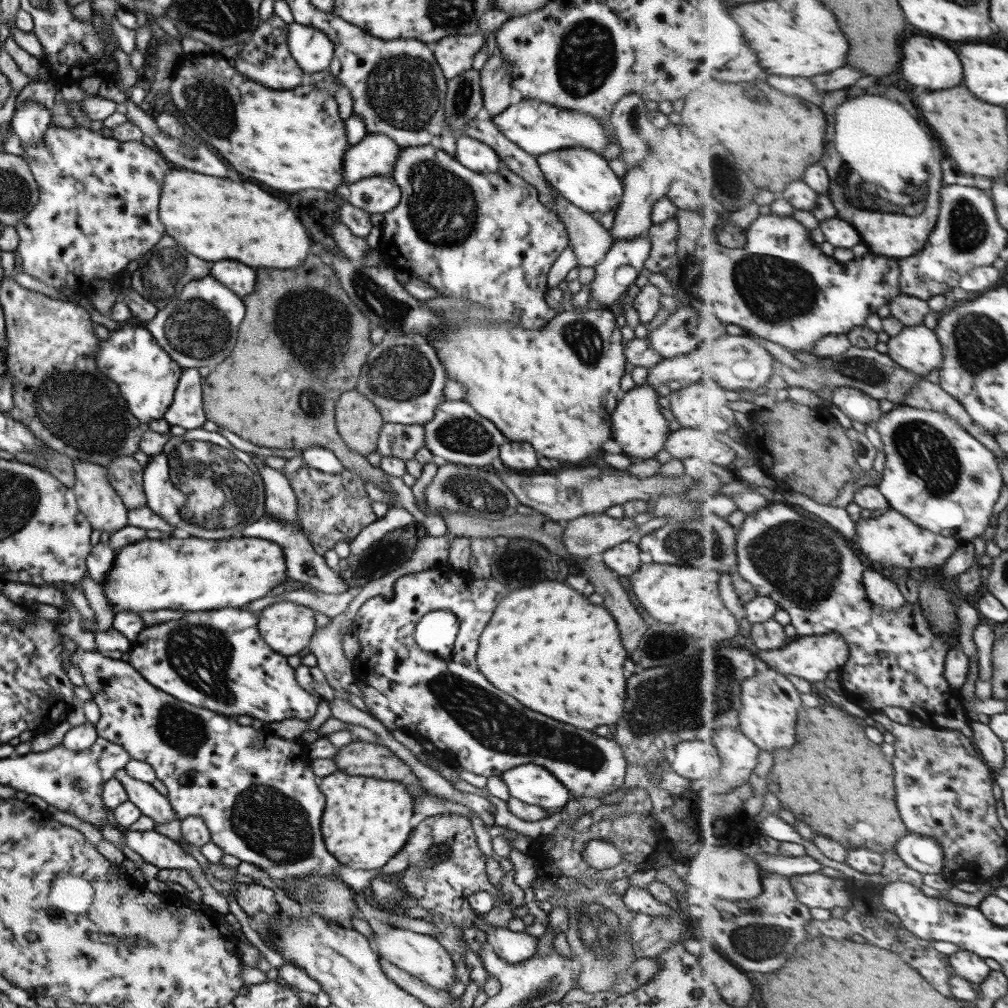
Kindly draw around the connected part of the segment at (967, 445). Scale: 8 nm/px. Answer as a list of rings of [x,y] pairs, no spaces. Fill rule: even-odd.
[[[900,405],[884,413],[877,422],[886,461],[881,482],[877,485],[887,497],[890,508],[898,510],[915,524],[931,532],[952,535],[962,542],[981,536],[995,519],[995,506],[1005,485],[998,456],[973,436],[949,413],[937,409]]]

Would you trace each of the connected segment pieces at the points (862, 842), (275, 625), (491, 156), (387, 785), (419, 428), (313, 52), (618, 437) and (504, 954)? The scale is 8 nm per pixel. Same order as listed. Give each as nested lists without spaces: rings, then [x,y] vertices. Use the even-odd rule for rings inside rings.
[[[817,706],[799,712],[797,732],[799,742],[795,748],[781,748],[781,752],[775,752],[775,758],[779,756],[783,760],[775,760],[775,772],[771,772],[771,784],[783,792],[783,796],[779,796],[783,804],[813,830],[847,843],[847,850],[861,847],[885,853],[895,850],[897,841],[910,832],[895,804],[893,764],[885,758],[881,746],[867,736],[867,728],[845,710]],[[801,802],[809,802],[811,806],[801,806]],[[845,836],[851,836],[851,840],[843,840]]]
[[[290,601],[269,604],[257,616],[256,630],[263,642],[280,655],[302,655],[315,631],[313,610]]]
[[[465,135],[456,138],[454,158],[465,168],[481,174],[495,172],[502,163],[492,148]]]
[[[341,771],[317,779],[324,796],[321,834],[327,852],[341,864],[357,870],[379,869],[391,856],[403,849],[411,828],[409,819],[414,812],[412,796],[399,781],[366,776],[349,776]]]
[[[383,423],[376,442],[376,451],[383,456],[394,456],[403,461],[413,458],[419,448],[425,446],[423,425]]]
[[[297,22],[288,24],[287,46],[304,75],[327,70],[333,58],[333,44],[329,38],[319,30]]]
[[[647,384],[635,385],[623,394],[625,396],[619,400],[609,418],[611,438],[621,446],[622,453],[627,454],[635,462],[647,460],[663,448],[663,441],[672,429],[670,419],[653,387]]]
[[[475,911],[473,926],[485,932],[486,943],[497,956],[508,964],[516,964],[533,957],[537,948],[537,937],[522,932],[512,932],[505,927],[493,927],[483,919],[483,913]]]

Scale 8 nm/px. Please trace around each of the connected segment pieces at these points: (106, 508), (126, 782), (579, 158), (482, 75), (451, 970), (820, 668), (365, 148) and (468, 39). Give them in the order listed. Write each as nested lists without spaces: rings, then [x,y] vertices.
[[[73,460],[72,468],[75,476],[72,491],[77,507],[79,507],[79,512],[86,516],[91,528],[100,530],[100,532],[112,533],[127,525],[128,510],[123,506],[119,495],[110,486],[110,481],[105,472],[106,467],[85,460]]]
[[[123,769],[113,773],[112,777],[123,786],[127,801],[132,802],[143,816],[152,819],[154,824],[176,820],[167,797],[157,792],[149,783],[131,778]]]
[[[569,147],[558,151],[549,151],[536,157],[536,163],[544,179],[577,209],[590,215],[599,215],[617,207],[623,194],[622,178],[616,176],[607,166],[608,161],[599,153],[581,148]]]
[[[501,54],[487,57],[479,72],[479,88],[483,100],[482,110],[491,116],[509,106],[511,98],[511,66]]]
[[[390,928],[384,933],[371,934],[378,950],[378,957],[383,957],[391,962],[397,969],[403,970],[415,976],[429,986],[433,986],[435,990],[443,990],[449,992],[451,986],[455,984],[460,969],[454,968],[454,962],[451,955],[443,949],[443,945],[439,945],[437,939],[431,935],[419,934],[401,928]]]
[[[827,633],[813,636],[796,636],[783,648],[773,650],[760,650],[757,657],[765,667],[775,668],[783,674],[793,674],[808,682],[821,682],[827,680],[829,672],[840,671],[846,665],[853,650],[847,639],[839,633]]]
[[[365,134],[356,144],[350,145],[343,153],[341,180],[343,187],[340,194],[345,195],[349,184],[375,174],[393,172],[395,157],[399,146],[385,134]]]
[[[483,34],[445,36],[431,46],[431,51],[445,80],[471,69],[473,56],[484,43]]]

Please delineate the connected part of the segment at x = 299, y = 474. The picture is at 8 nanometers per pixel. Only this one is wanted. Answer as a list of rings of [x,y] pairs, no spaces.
[[[347,466],[339,474],[325,474],[315,468],[299,467],[291,473],[288,482],[297,499],[299,526],[311,548],[320,555],[333,549],[335,542],[353,540],[362,528],[378,519],[369,506],[371,500],[361,478]]]

